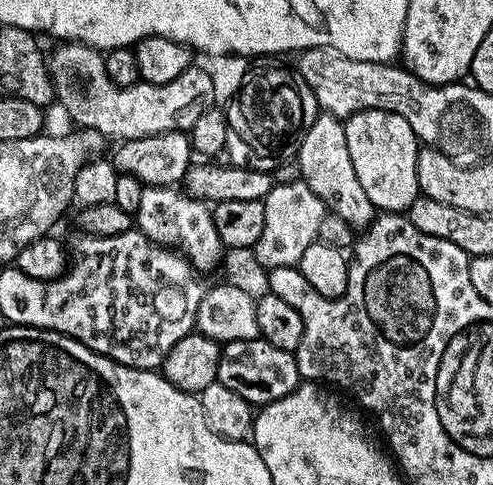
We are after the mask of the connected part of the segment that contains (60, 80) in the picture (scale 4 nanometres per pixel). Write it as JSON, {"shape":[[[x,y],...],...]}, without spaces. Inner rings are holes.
{"shape":[[[76,43],[58,45],[61,46],[54,51],[53,57],[51,53],[47,61],[56,100],[61,100],[62,107],[77,124],[74,126],[94,129],[102,138],[114,137],[114,142],[120,143],[176,129],[188,131],[193,128],[195,119],[214,104],[213,77],[205,69],[191,67],[183,71],[179,79],[171,79],[171,83],[138,83],[121,89],[111,83],[111,75],[107,75],[102,50]]]}

